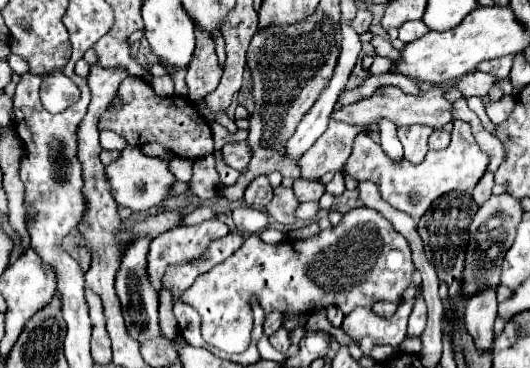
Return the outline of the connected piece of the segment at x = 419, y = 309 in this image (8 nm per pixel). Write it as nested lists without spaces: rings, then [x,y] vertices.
[[[419,286],[417,290],[413,311],[408,319],[407,336],[418,337],[427,321],[427,306],[422,296],[422,287]]]

